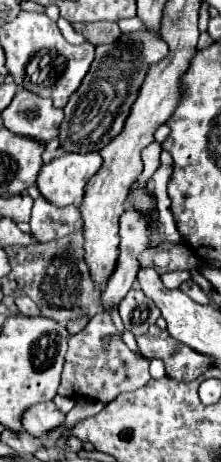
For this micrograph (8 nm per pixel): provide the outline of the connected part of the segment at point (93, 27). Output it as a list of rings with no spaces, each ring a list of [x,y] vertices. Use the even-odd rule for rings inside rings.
[[[78,22],[78,24],[74,24],[74,30],[80,32],[82,36],[86,36],[94,46],[114,42],[120,34],[118,24],[112,24],[112,22],[90,22],[90,24]]]

